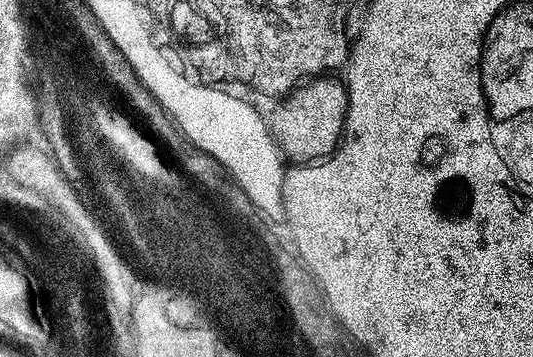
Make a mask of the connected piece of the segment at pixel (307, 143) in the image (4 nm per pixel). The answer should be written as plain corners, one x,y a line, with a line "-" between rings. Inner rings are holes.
334,76
313,79
292,92
273,124
273,136
283,153
295,163
314,164
334,155
347,130
349,96
347,85

